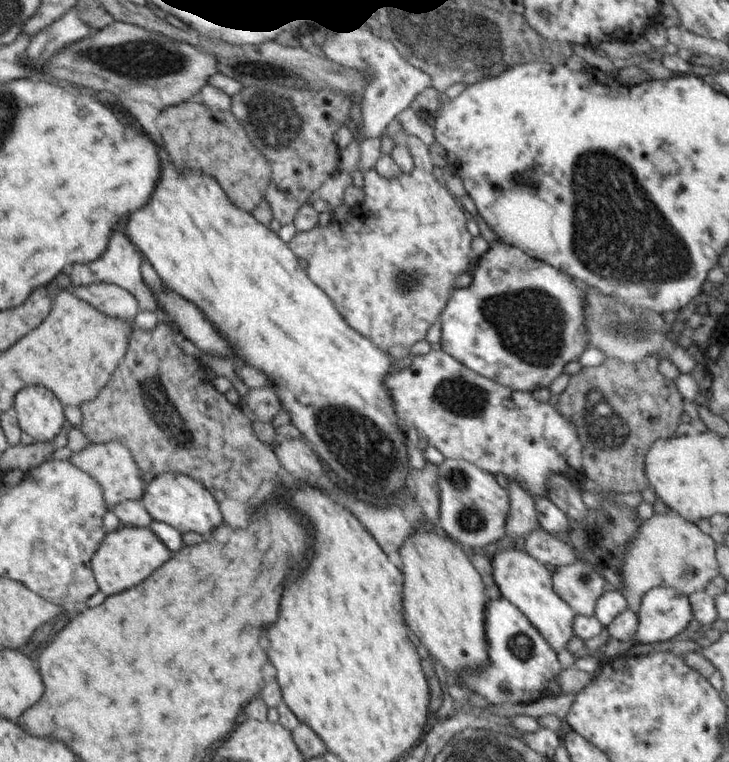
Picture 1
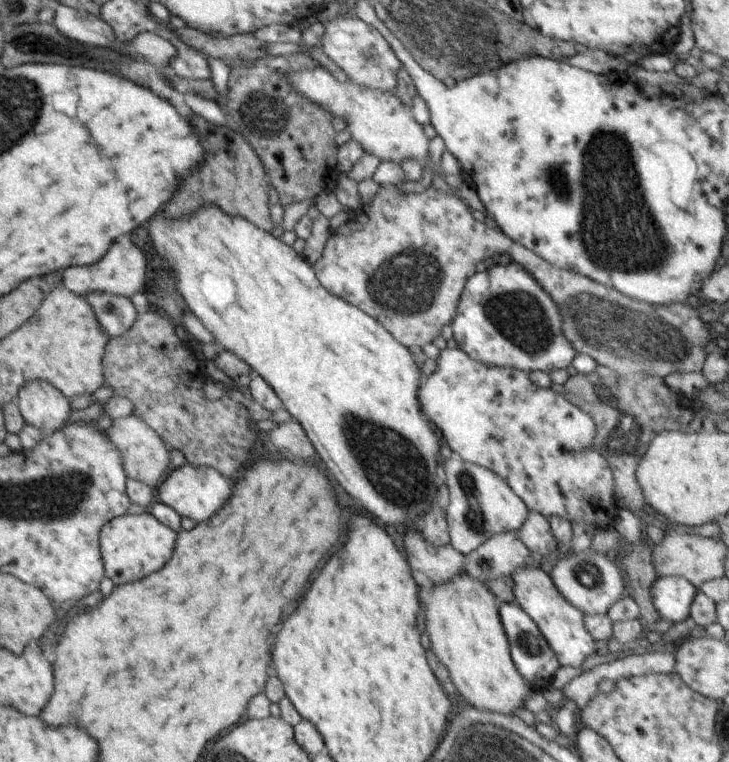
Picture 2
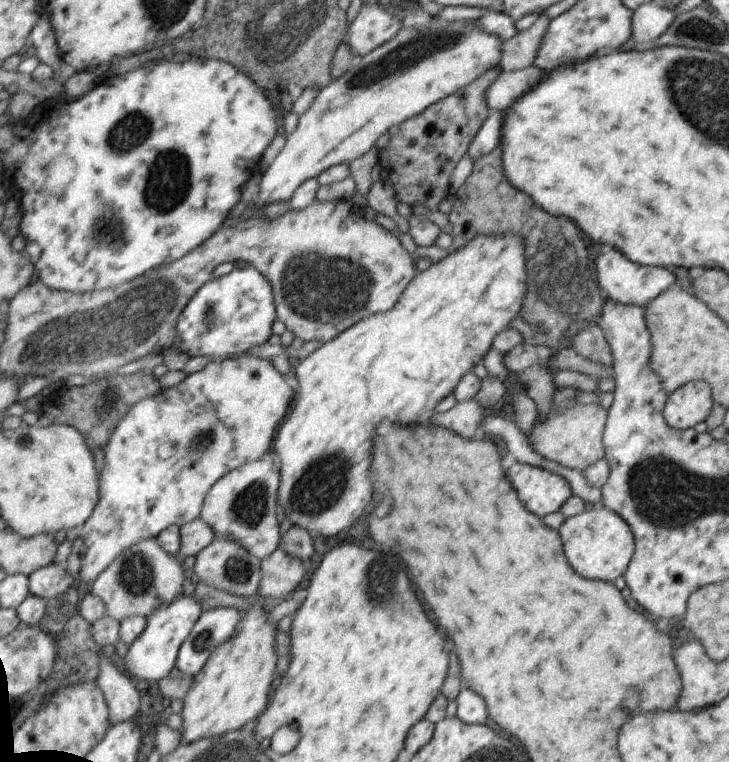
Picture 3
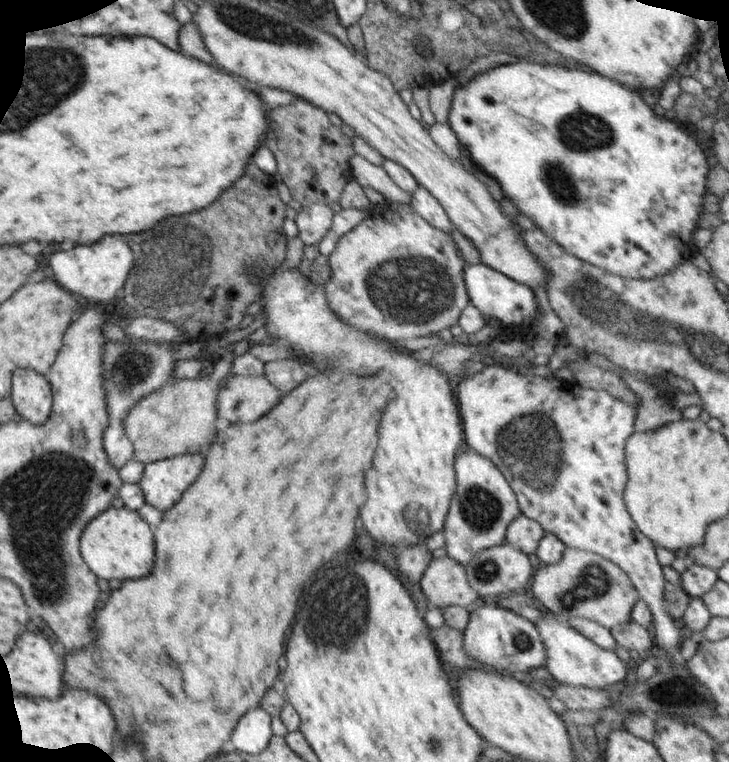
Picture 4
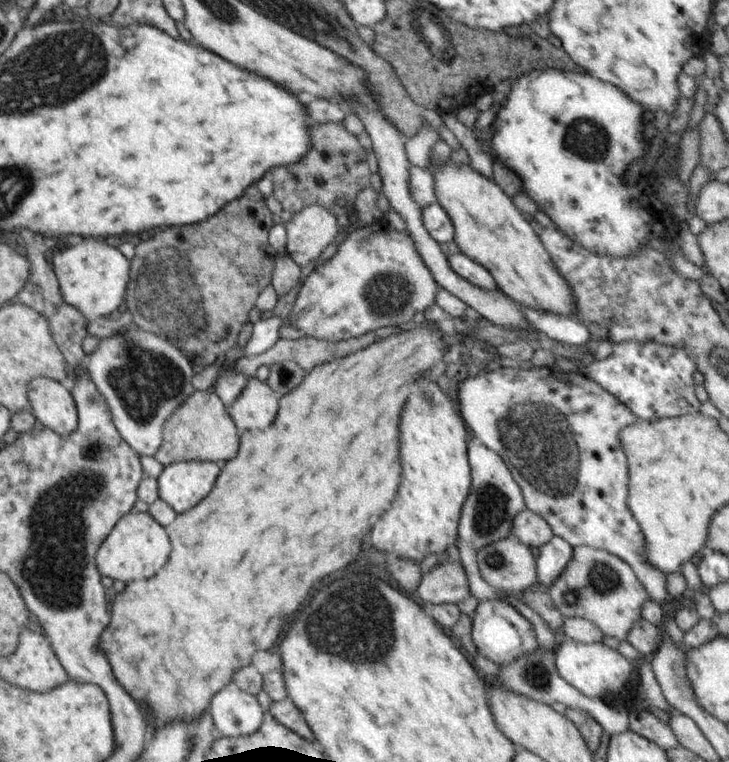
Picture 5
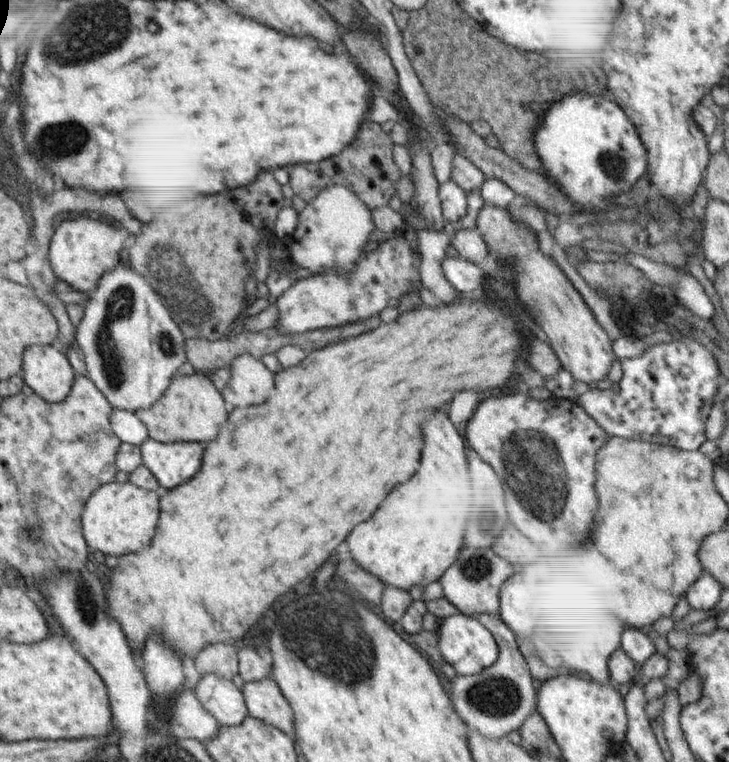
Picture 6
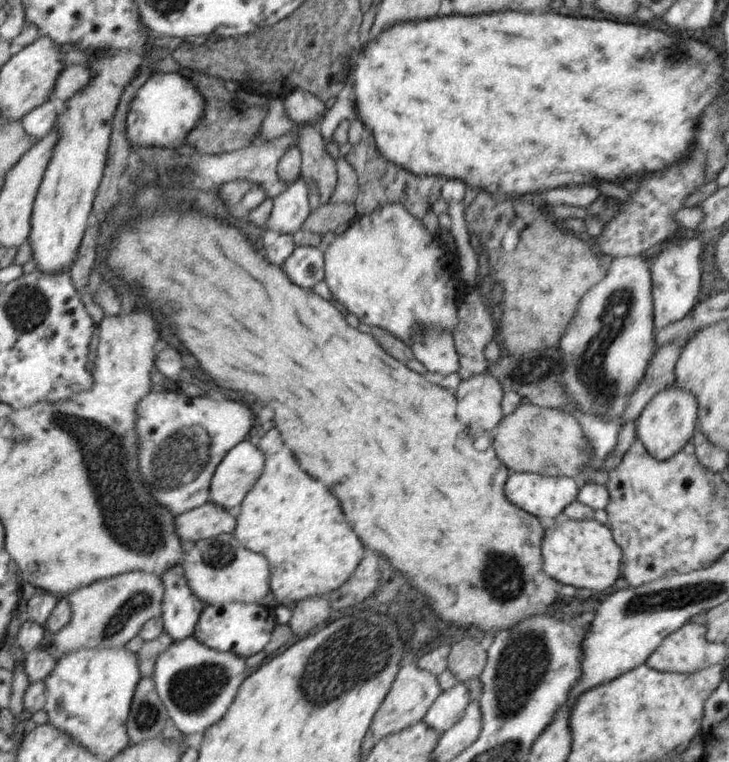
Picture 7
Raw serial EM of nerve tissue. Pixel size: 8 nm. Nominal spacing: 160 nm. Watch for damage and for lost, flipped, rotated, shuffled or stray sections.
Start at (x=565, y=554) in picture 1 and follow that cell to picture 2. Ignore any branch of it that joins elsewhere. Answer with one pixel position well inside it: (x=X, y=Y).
(x=537, y=533)

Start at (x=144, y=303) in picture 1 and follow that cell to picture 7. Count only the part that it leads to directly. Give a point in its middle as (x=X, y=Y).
(x=676, y=268)

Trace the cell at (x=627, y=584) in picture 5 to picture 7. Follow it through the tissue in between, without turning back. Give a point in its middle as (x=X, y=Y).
(x=107, y=614)

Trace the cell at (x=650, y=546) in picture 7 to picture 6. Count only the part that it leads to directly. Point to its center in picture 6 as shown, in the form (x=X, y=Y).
(x=21, y=480)

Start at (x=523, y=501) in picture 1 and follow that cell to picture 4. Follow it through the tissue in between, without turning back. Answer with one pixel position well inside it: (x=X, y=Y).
(x=503, y=570)

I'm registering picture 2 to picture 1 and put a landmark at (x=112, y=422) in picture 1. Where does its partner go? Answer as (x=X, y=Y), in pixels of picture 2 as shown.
(x=118, y=413)

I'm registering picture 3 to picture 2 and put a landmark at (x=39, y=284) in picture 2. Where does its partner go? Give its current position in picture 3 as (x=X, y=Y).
(x=689, y=284)

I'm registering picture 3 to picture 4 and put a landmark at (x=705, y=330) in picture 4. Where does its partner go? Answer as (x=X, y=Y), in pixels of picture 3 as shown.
(x=31, y=332)

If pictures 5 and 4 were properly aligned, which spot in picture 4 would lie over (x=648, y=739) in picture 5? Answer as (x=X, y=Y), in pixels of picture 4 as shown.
(x=659, y=743)

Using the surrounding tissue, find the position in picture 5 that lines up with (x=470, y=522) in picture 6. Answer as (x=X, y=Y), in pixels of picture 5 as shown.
(x=485, y=506)

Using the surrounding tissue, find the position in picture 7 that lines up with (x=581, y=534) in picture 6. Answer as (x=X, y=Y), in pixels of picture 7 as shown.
(x=125, y=508)

